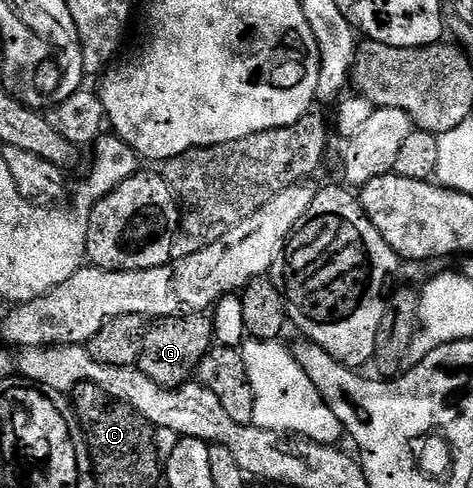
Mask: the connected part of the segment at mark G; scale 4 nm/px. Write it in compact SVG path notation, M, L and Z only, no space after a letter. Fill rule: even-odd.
M207 314L175 315L172 319L153 322L148 328L138 370L160 387L183 387L196 374L196 367L214 346L213 320Z

